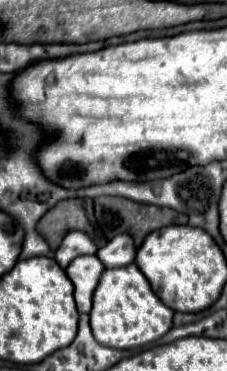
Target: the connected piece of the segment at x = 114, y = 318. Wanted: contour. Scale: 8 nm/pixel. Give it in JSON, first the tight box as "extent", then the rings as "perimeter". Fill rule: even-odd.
{"extent":[90,265,174,349],"perimeter":[[[128,265],[120,269],[106,269],[96,291],[94,307],[90,311],[92,333],[98,343],[114,349],[136,349],[148,343],[158,341],[172,327],[174,311],[162,303],[160,297],[152,291],[146,275],[138,265]]]}

